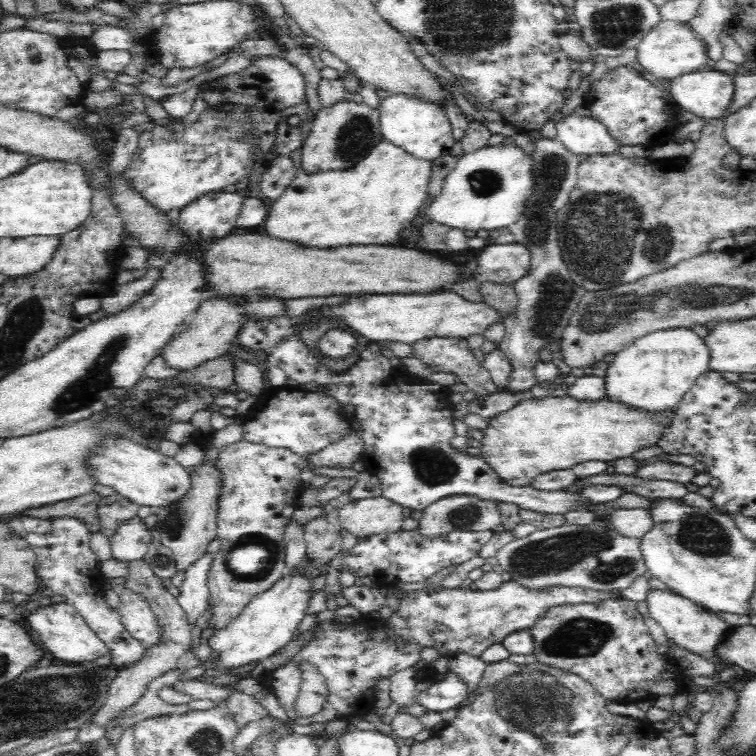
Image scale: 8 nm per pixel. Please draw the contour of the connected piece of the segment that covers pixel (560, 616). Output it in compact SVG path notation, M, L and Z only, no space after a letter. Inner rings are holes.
M620 598L592 604L570 604L556 606L542 616L529 629L534 637L532 659L572 672L592 684L598 694L607 701L639 704L653 702L660 695L676 695L688 691L685 669L678 666L670 656L658 652L658 644L652 639L642 614L636 609L636 601Z

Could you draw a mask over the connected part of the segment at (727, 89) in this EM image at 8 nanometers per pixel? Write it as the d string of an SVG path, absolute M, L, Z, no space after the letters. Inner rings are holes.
M701 66L697 71L678 75L668 80L671 85L671 101L680 111L688 110L698 117L706 120L720 118L727 109L733 97L733 78L727 73L708 67Z

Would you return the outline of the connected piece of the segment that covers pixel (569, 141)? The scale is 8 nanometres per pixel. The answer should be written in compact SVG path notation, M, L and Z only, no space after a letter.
M563 116L555 123L558 140L574 154L609 155L618 152L620 143L608 133L608 127L592 118Z

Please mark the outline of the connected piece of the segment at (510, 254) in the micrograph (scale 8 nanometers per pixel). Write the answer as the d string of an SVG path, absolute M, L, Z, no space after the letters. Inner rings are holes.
M488 243L478 256L475 278L479 283L492 282L511 285L530 270L530 252L518 244ZM506 270L507 278L500 278L499 271Z

